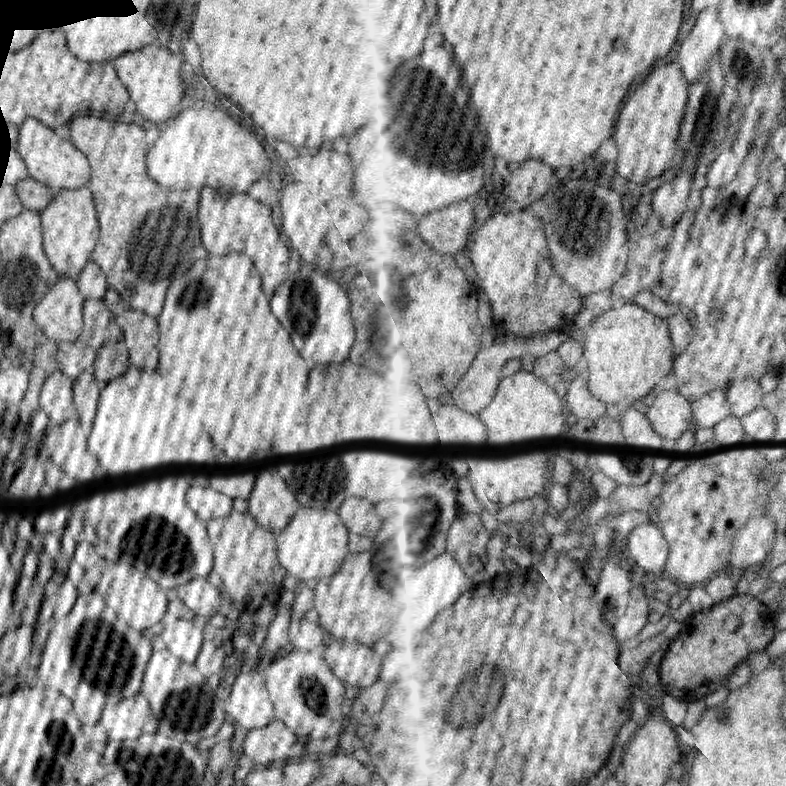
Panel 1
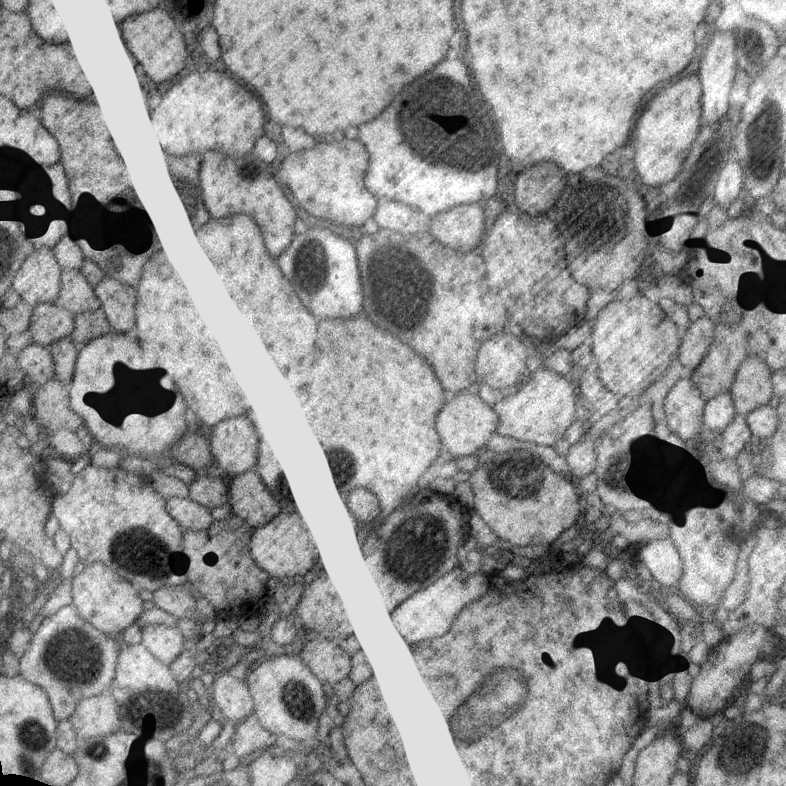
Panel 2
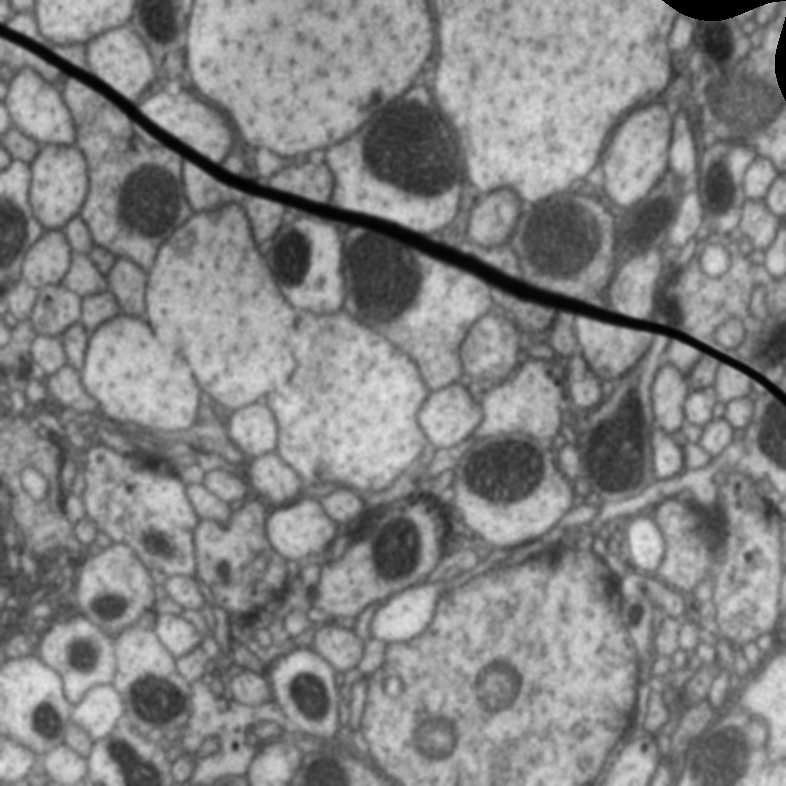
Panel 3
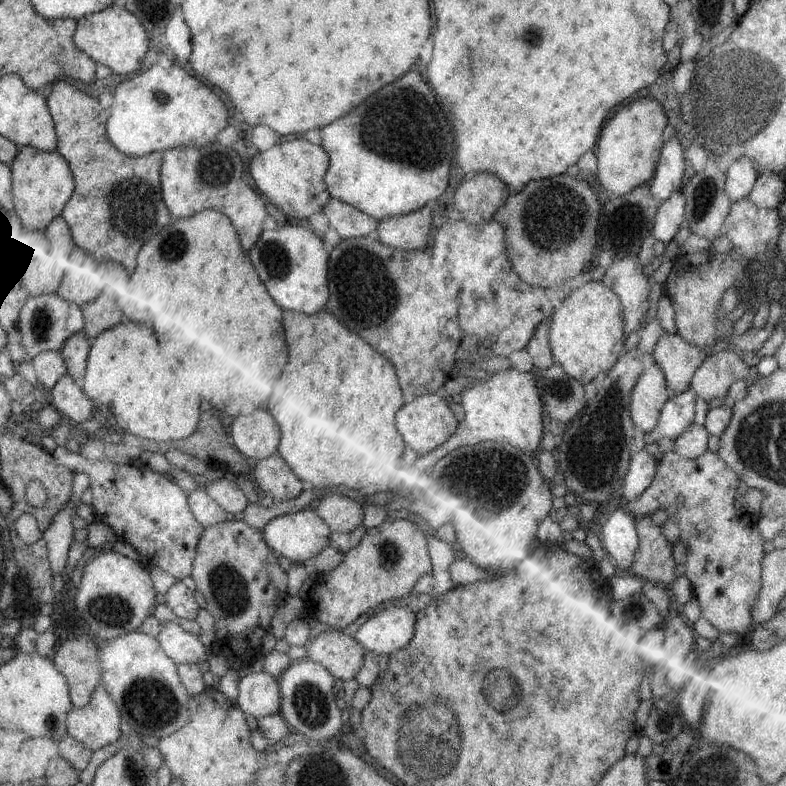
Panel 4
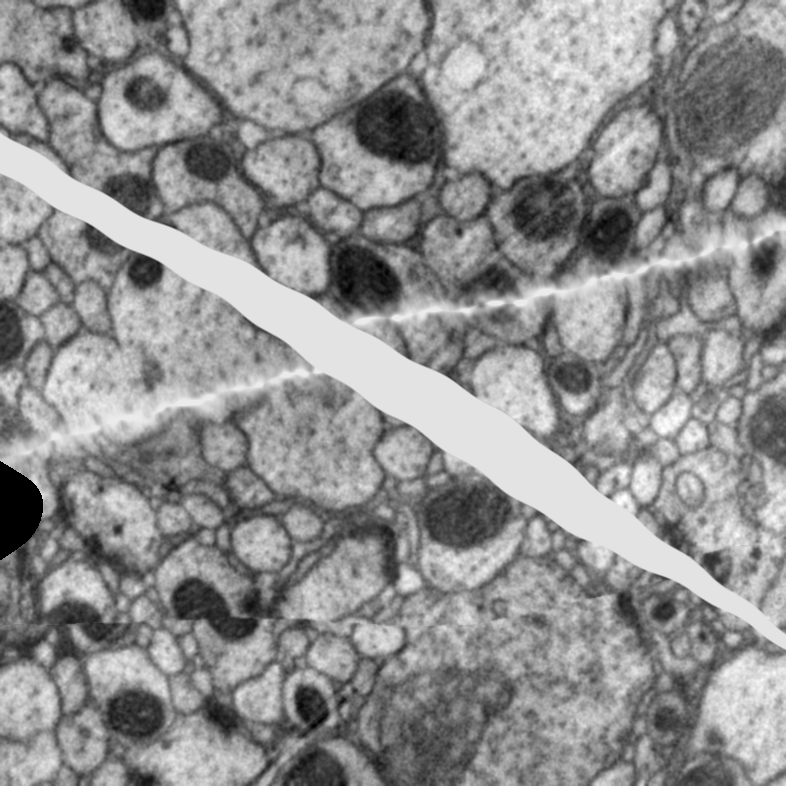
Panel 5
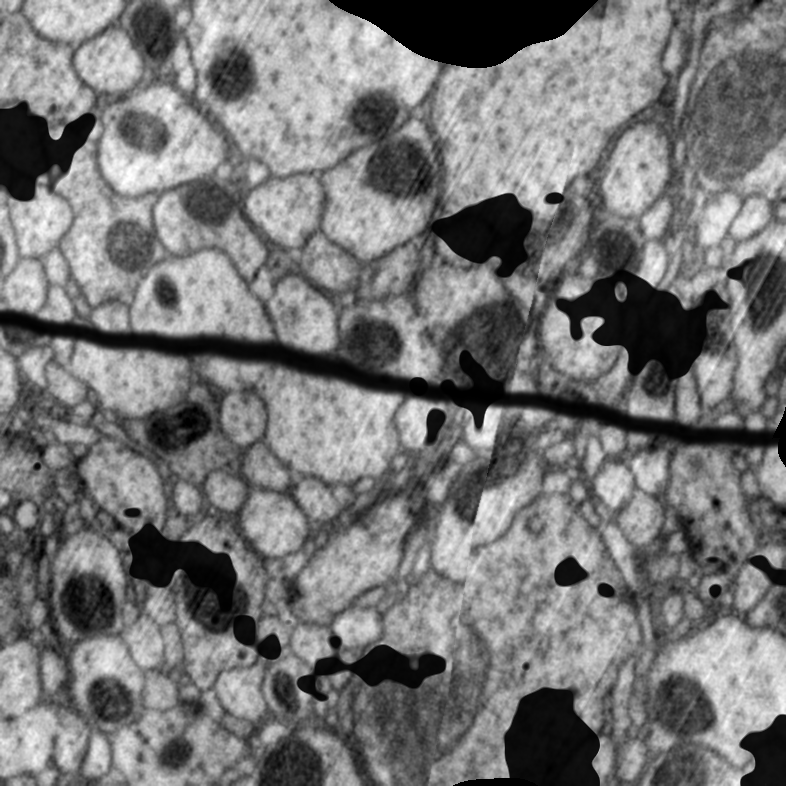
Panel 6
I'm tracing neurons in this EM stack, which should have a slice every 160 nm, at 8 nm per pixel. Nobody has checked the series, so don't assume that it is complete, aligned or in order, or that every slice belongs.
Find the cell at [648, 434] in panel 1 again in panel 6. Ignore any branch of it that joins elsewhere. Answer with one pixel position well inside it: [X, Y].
[651, 467]

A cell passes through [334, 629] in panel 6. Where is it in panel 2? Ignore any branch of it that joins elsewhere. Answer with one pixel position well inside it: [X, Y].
[427, 615]

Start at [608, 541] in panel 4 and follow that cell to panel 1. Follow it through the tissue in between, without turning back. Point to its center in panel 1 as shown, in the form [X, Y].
[648, 550]

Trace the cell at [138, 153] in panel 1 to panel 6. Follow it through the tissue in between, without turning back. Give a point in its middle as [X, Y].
[113, 241]

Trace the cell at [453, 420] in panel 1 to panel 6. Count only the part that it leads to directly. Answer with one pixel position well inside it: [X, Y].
[419, 422]

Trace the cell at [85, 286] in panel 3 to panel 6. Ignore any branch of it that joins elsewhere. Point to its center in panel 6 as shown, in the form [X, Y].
[57, 311]

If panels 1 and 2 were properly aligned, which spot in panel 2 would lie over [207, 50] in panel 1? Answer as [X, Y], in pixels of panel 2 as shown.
[228, 40]

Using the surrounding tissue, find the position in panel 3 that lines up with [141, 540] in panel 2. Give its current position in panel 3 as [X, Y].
[157, 529]

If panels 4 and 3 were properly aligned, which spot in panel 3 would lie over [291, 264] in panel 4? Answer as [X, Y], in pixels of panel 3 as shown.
[305, 257]

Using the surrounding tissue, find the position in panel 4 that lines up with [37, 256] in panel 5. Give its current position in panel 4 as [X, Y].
[56, 236]

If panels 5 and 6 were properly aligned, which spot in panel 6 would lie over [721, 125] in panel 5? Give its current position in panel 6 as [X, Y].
[732, 134]

